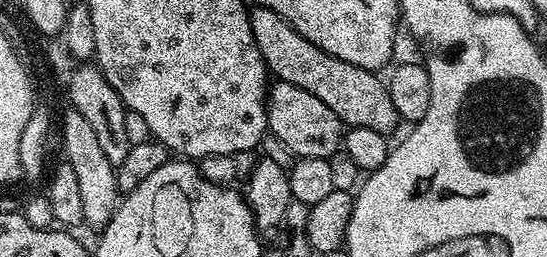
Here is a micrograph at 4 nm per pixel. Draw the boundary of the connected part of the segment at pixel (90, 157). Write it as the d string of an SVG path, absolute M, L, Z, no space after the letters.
M72 107L66 109L67 111L63 115L63 129L61 125L61 145L63 141L65 151L64 160L78 176L79 192L81 192L83 202L83 223L95 228L95 231L99 231L109 224L121 201L116 166L113 166L110 159L104 154L103 147L100 146L91 123L88 123L77 109Z

